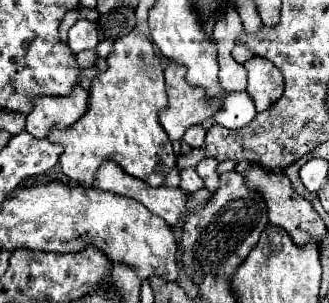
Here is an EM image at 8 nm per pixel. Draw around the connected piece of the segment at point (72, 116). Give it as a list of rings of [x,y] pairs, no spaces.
[[[77,86],[71,96],[37,98],[33,112],[27,116],[25,130],[35,138],[47,138],[57,126],[61,130],[73,126],[87,112],[87,90]]]

